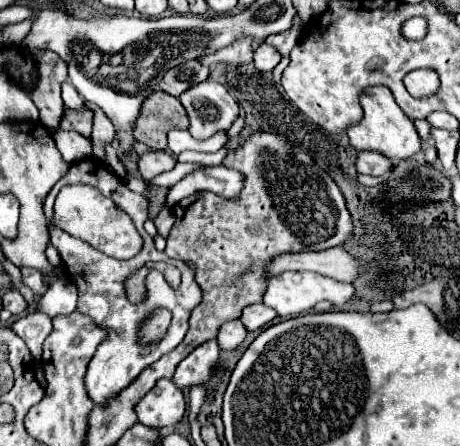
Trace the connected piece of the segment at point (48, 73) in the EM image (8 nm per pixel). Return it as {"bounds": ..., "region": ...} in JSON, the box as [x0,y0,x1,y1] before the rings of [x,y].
{"bounds":[30,49,68,131],"region":[[[38,49],[36,51],[36,63],[40,71],[40,79],[36,85],[36,91],[30,95],[40,111],[40,121],[52,131],[58,129],[62,109],[60,103],[60,85],[68,79],[66,63],[52,51]]]}

